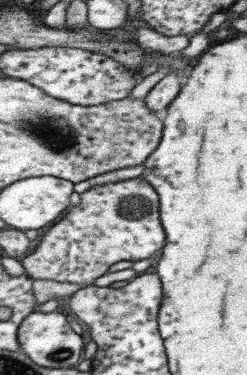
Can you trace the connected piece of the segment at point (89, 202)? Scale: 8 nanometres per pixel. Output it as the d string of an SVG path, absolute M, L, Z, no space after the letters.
M139 176L93 188L87 194L80 195L81 202L65 213L62 219L43 235L35 251L21 261L26 273L34 280L51 279L61 283L90 286L99 277L107 275L111 265L119 261L134 262L149 259L165 247L167 234L160 213L160 197L149 181Z

